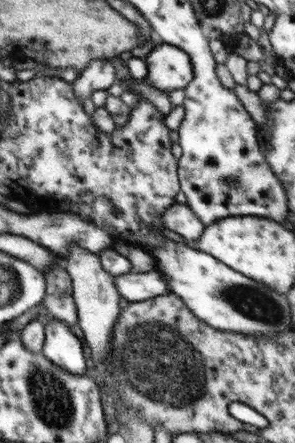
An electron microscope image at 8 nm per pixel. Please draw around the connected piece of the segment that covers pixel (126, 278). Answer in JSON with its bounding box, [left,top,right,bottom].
[113,269,171,302]

